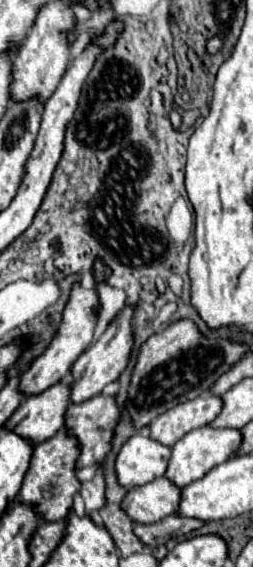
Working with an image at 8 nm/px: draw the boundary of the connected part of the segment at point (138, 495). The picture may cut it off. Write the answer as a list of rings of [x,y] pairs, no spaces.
[[[158,477],[142,487],[132,487],[122,501],[124,511],[138,523],[156,523],[172,513],[180,505],[180,487],[168,477]]]

